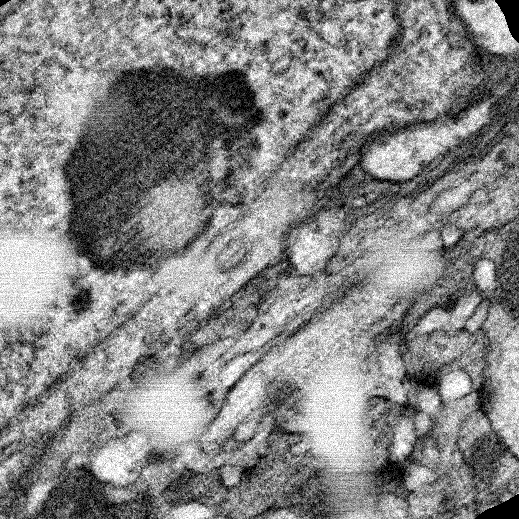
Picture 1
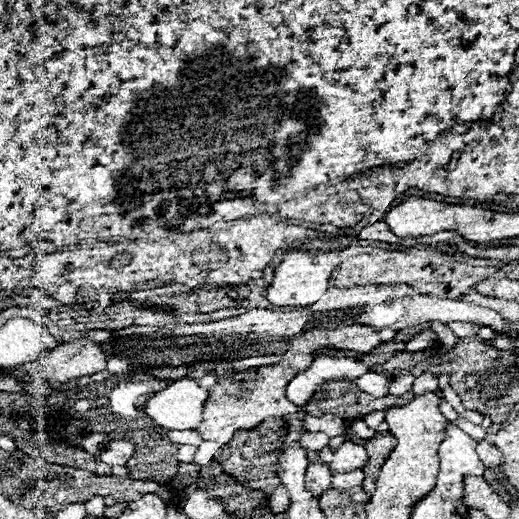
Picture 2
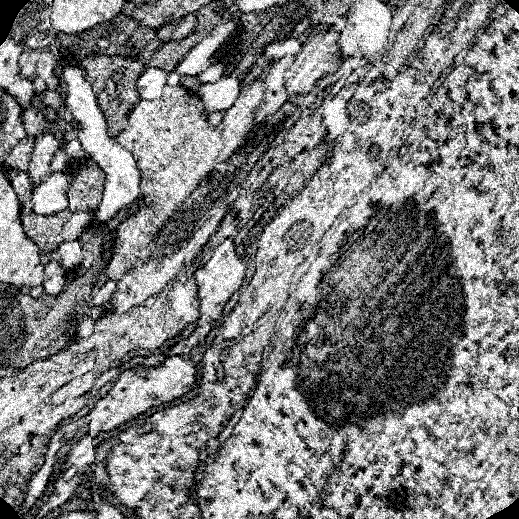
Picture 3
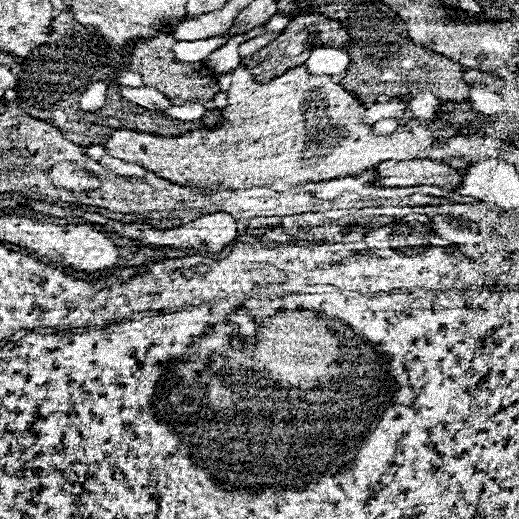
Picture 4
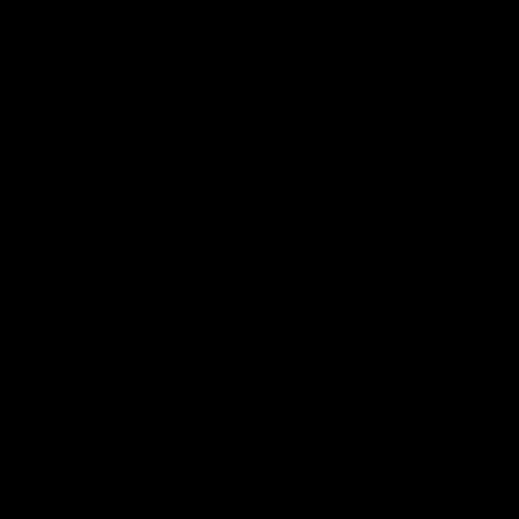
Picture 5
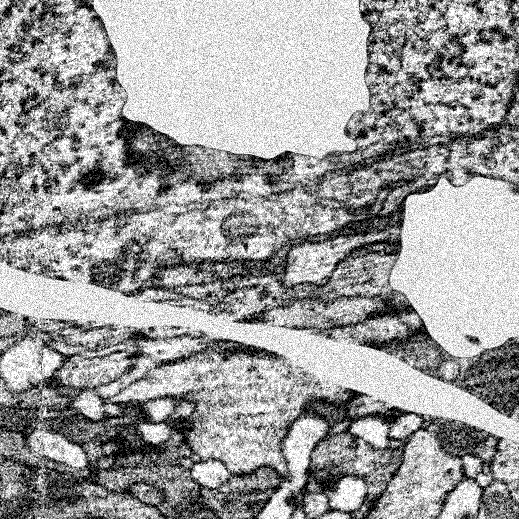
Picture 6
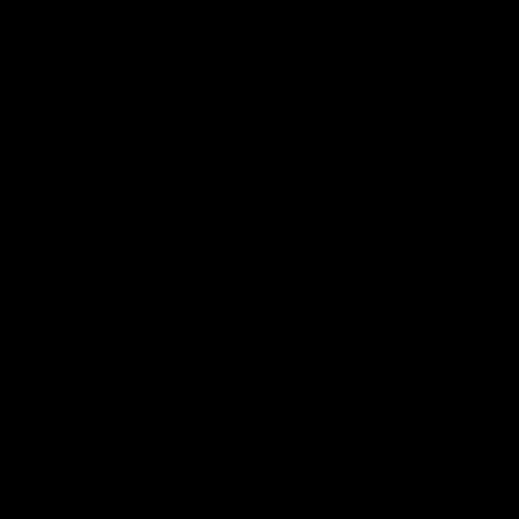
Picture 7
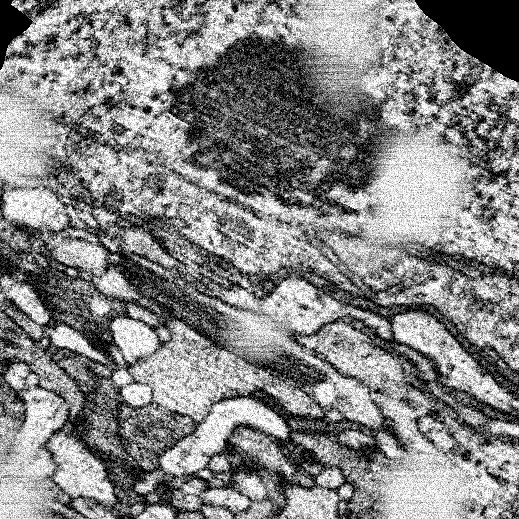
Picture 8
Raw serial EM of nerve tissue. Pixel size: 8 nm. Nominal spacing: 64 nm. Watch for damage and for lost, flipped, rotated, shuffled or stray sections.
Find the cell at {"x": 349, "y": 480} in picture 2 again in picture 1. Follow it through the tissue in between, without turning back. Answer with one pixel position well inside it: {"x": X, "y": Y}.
{"x": 478, "y": 424}

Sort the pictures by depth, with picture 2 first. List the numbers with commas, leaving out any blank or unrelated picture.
2, 8, 3, 6, 1, 4

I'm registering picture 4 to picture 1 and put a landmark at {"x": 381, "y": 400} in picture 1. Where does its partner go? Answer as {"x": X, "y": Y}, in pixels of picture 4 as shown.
{"x": 258, "y": 79}

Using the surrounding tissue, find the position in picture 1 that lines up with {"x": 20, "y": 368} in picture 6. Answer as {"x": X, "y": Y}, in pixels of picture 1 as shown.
{"x": 111, "y": 463}

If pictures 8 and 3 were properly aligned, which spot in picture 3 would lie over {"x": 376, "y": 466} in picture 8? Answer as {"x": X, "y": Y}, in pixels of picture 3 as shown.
{"x": 56, "y": 332}

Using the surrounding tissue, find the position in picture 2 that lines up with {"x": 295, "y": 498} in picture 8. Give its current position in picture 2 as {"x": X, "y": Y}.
{"x": 403, "y": 425}

